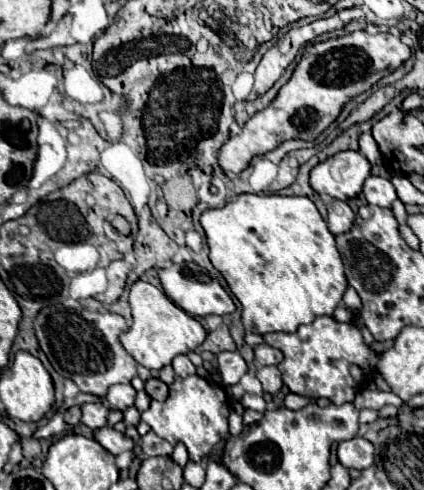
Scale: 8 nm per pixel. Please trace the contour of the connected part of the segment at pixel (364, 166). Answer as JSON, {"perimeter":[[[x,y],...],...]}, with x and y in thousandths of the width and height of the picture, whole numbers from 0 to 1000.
{"perimeter":[[[814,306],[814,310],[795,310],[790,318],[771,322],[767,331],[748,335],[733,347],[733,380],[752,396],[771,396],[771,400],[800,404],[800,408],[828,408],[828,404],[837,404],[851,392],[856,371],[870,359],[875,359],[875,331],[851,310]]]}

